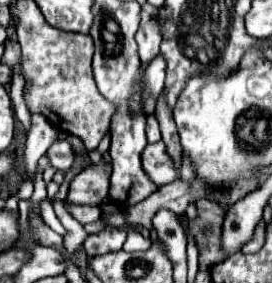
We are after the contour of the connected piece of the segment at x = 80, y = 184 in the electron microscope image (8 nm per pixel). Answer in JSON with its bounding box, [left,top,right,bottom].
[68,160,110,204]

